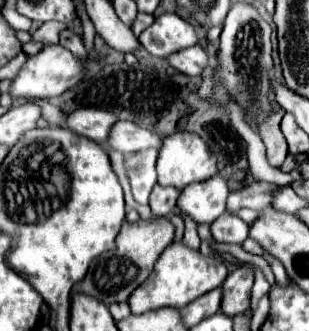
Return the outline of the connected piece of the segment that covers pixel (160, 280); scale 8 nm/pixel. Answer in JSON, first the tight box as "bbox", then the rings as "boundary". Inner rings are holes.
{"bbox":[128,242,228,314],"boundary":[[[182,242],[170,244],[160,254],[160,258],[156,260],[154,270],[148,276],[148,280],[144,284],[140,284],[132,292],[132,296],[128,298],[130,310],[132,310],[132,314],[142,314],[142,312],[158,310],[158,308],[164,308],[164,306],[182,308],[188,302],[210,292],[212,288],[222,286],[222,282],[226,280],[226,274],[228,274],[226,264],[220,258],[206,258],[198,250],[192,250],[192,248],[184,246]]]}

